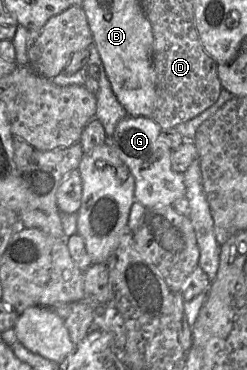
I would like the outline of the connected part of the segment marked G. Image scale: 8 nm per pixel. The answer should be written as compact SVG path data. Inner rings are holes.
M127 115L117 124L108 142L133 175L135 200L145 208L172 206L176 200L186 197L183 173L173 170L172 150L163 140L160 126L151 117Z

